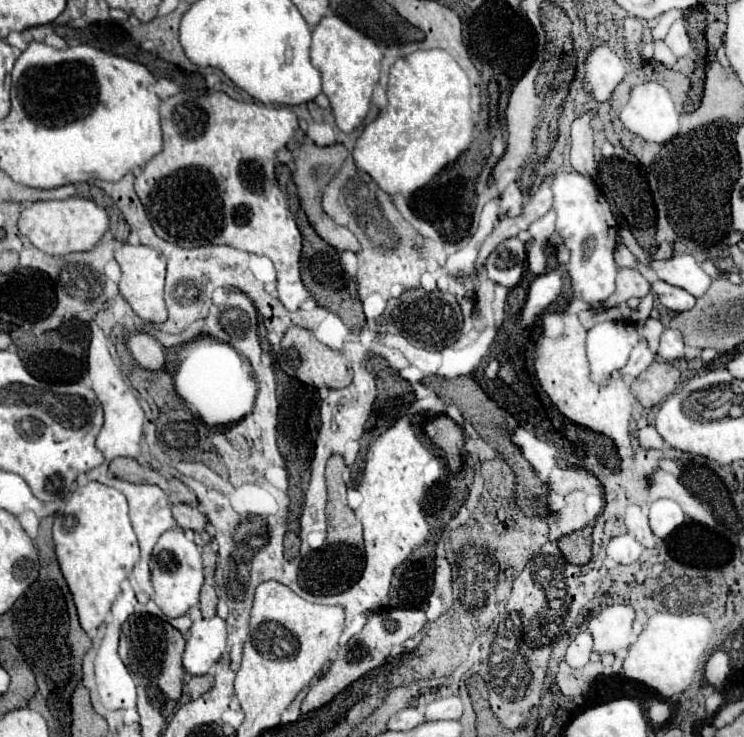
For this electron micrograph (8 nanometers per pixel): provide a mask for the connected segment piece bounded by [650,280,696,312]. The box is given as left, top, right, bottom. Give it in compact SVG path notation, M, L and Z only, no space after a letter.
M654 280L650 288L658 296L660 304L666 306L668 310L674 310L674 312L690 310L694 306L694 302L696 302L696 298L692 294L688 294L686 290L676 288L676 286L670 286L670 284L662 282L662 280Z

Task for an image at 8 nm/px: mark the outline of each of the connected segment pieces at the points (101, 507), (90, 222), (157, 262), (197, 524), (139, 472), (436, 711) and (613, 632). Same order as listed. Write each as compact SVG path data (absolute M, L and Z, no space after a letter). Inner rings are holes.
M100 482L78 486L70 494L64 510L56 516L52 538L60 570L74 596L80 624L86 632L96 630L120 594L120 584L130 576L140 556L136 534L128 518L126 496Z
M68 198L68 200L48 200L34 202L20 214L20 232L42 252L60 256L70 252L86 252L98 244L98 240L108 230L108 214L92 200Z
M124 242L118 250L116 250L116 262L122 268L122 278L120 278L120 294L130 302L132 310L148 322L160 324L166 322L168 312L166 312L166 304L164 304L164 274L166 274L166 260L164 256L144 244L132 246L128 242Z
M178 502L172 506L172 514L174 514L178 526L184 530L202 532L206 528L206 516L196 506L188 506L188 504Z
M114 458L110 462L110 472L116 478L132 482L132 484L144 484L144 482L154 482L156 480L156 472L150 472L148 466L142 466L132 458Z
M458 696L434 700L424 708L426 720L458 720L462 716L462 710L464 710L464 704Z
M614 604L604 608L598 616L594 616L588 624L590 634L594 638L596 654L614 654L630 646L632 636L634 610L626 604Z

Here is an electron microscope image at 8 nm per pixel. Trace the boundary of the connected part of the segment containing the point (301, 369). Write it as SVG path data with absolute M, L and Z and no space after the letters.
M294 326L294 328L286 330L286 334L282 338L282 352L280 352L278 362L288 376L298 378L300 382L304 382L308 386L314 386L314 388L322 388L322 386L344 388L352 382L352 370L350 370L350 364L344 358L344 354L328 348L322 342L318 342L316 336L306 328Z

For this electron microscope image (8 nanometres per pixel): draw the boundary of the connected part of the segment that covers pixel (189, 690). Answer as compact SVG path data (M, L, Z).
M210 674L202 676L188 676L184 682L184 694L190 698L200 698L204 692L208 692L214 684L214 678Z

